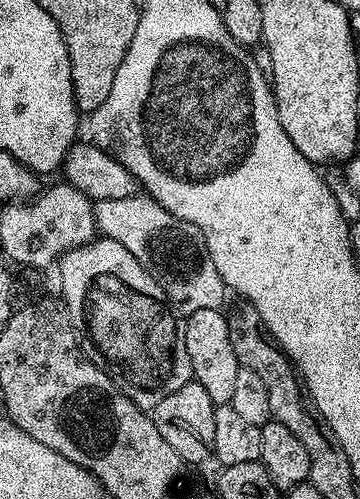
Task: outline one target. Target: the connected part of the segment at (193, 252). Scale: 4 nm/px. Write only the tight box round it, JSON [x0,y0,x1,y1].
[93,194,227,314]

